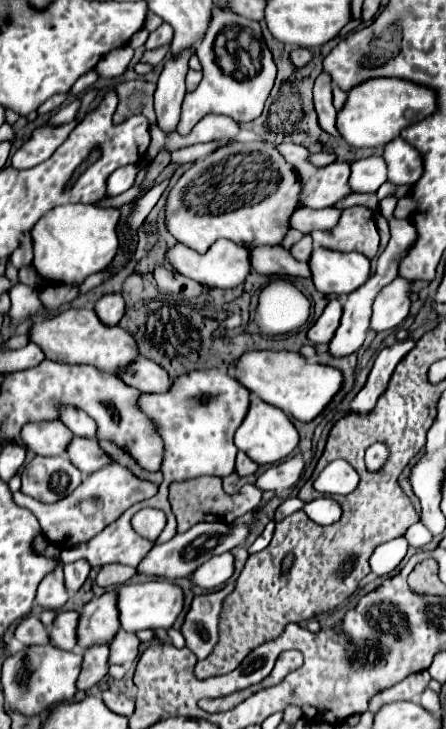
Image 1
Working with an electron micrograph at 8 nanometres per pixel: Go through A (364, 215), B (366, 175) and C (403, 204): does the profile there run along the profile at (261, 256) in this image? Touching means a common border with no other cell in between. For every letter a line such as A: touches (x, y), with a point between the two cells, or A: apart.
A: apart
B: apart
C: apart

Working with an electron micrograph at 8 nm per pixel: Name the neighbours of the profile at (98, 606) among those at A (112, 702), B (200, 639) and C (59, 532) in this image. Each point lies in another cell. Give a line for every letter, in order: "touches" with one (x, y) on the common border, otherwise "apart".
A: apart
B: apart
C: apart

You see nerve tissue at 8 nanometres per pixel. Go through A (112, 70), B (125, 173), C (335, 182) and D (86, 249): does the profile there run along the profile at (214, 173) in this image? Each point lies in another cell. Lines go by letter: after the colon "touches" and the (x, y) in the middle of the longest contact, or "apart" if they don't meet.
A: apart
B: apart
C: touches (294, 170)
D: apart

